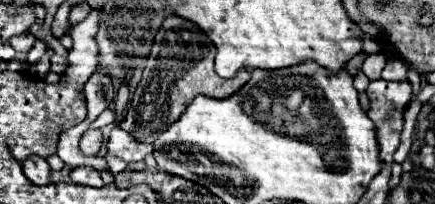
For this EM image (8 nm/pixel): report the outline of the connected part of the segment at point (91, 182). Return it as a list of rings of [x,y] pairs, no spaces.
[[[77,166],[71,170],[71,182],[77,184],[85,184],[85,186],[103,186],[101,174],[95,168],[87,168],[87,166]]]

